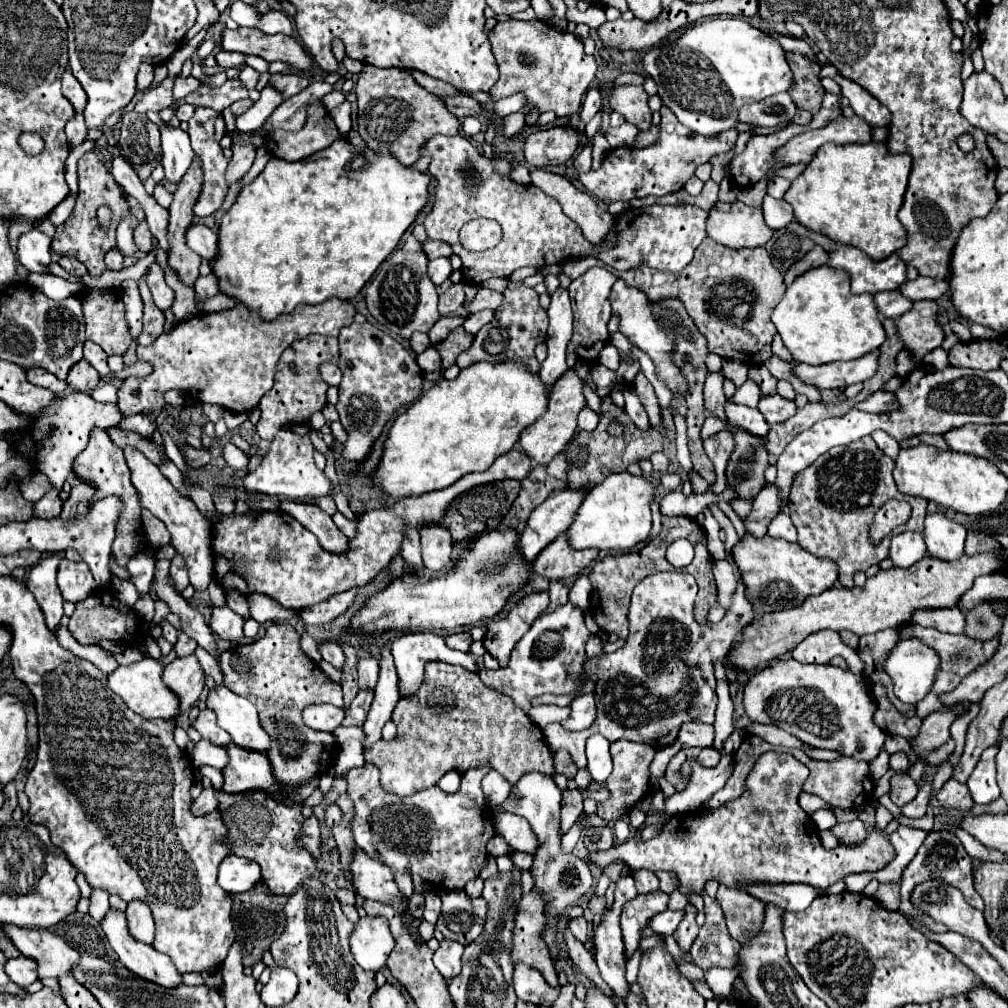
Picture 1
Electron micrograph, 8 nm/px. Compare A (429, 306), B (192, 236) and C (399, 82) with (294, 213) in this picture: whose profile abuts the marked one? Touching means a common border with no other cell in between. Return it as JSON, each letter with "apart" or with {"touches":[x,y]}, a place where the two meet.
{"A":{"touches":[376,269]},"B":{"touches":[216,248]},"C":{"touches":[390,154]}}

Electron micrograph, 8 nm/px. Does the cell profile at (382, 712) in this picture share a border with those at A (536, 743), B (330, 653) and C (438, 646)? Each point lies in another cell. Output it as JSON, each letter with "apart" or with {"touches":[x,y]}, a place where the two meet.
{"A":{"touches":[393,708]},"B":"apart","C":{"touches":[396,671]}}

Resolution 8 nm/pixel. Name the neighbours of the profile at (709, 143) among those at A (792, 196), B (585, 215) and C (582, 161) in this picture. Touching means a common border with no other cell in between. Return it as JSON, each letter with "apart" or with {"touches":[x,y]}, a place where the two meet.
{"A":"apart","B":{"touches":[591,194]},"C":{"touches":[584,171]}}

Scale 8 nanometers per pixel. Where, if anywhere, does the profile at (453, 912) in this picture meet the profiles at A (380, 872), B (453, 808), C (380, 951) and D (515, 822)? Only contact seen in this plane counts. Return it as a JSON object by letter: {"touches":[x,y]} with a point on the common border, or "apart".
{"A":"apart","B":{"touches":[450,889]},"C":"apart","D":"apart"}

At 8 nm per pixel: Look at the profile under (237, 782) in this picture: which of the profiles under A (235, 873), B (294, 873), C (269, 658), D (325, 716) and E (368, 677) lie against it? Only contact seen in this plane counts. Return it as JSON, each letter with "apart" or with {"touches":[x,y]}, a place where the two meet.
{"A":"apart","B":{"touches":[253,789]},"C":{"touches":[272,771]},"D":"apart","E":"apart"}

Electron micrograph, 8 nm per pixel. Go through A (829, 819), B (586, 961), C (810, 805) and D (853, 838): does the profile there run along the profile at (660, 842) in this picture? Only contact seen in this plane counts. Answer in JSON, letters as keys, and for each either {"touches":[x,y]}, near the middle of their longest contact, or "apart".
{"A":{"touches":[814,823]},"B":"apart","C":{"touches":[801,806]},"D":{"touches":[859,844]}}

